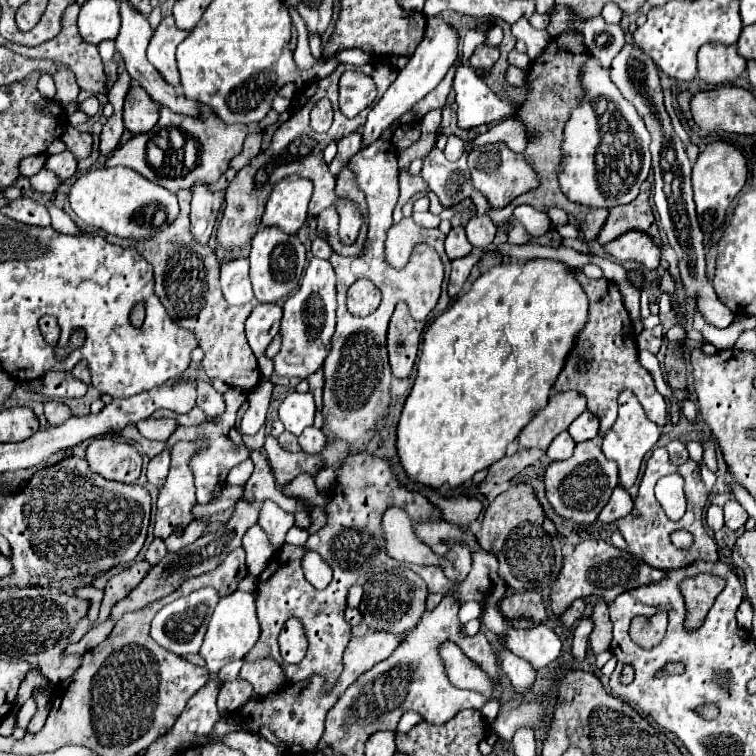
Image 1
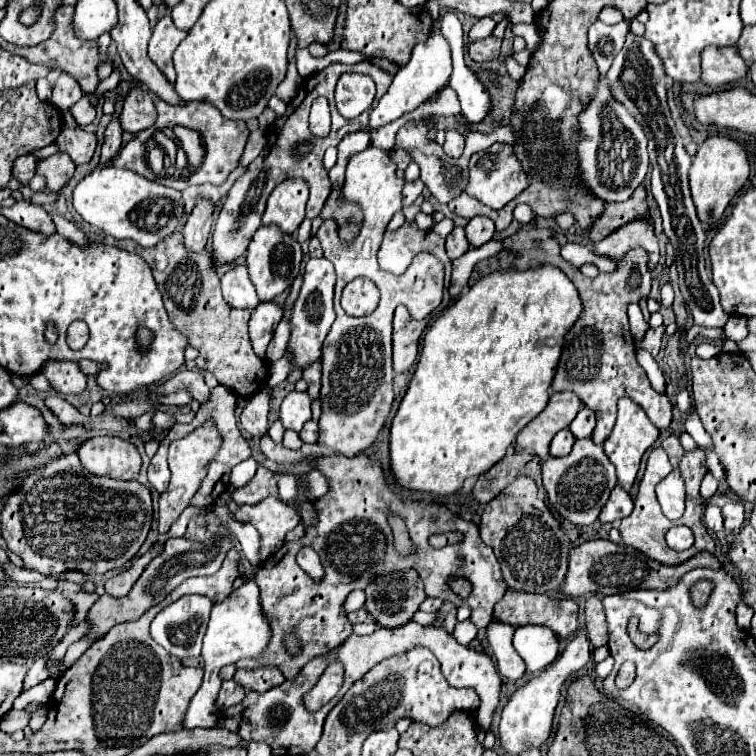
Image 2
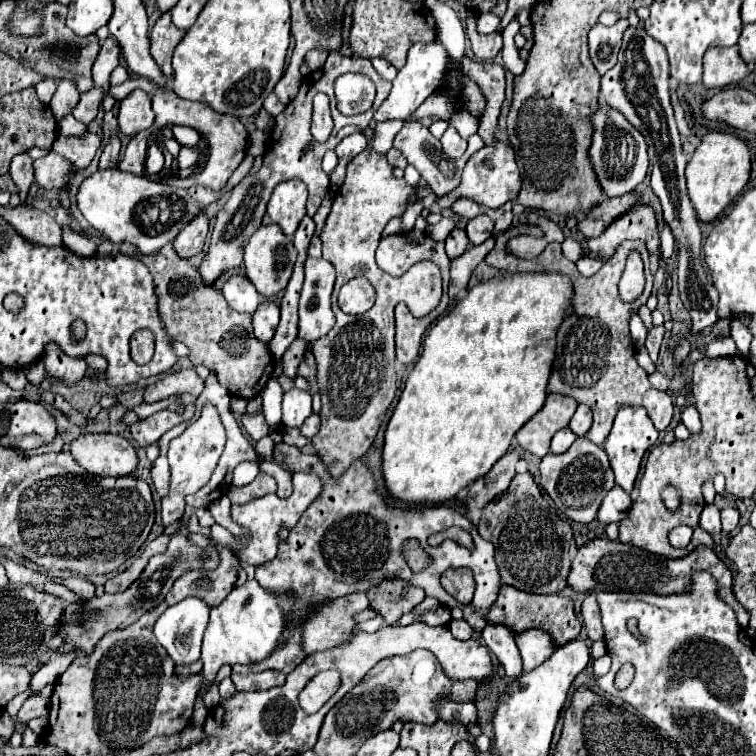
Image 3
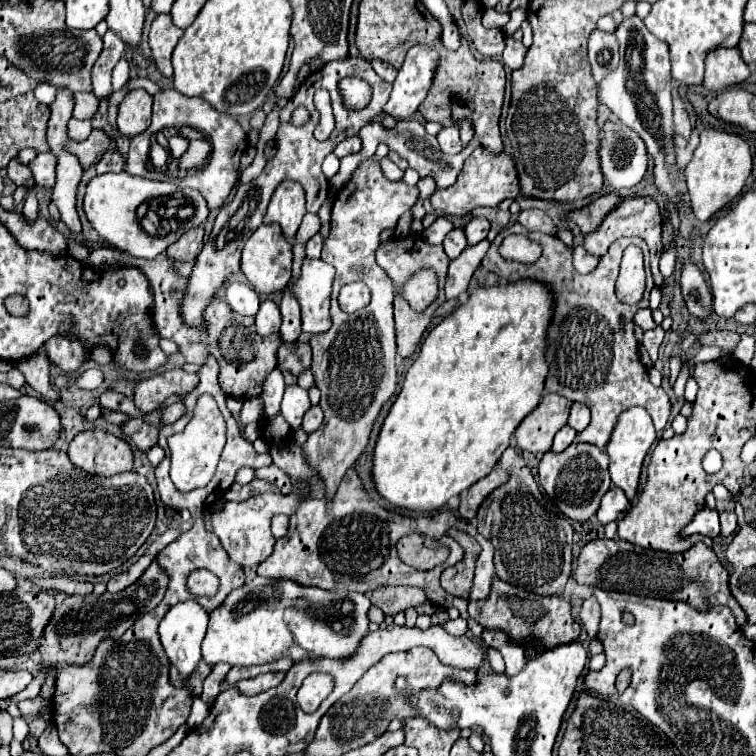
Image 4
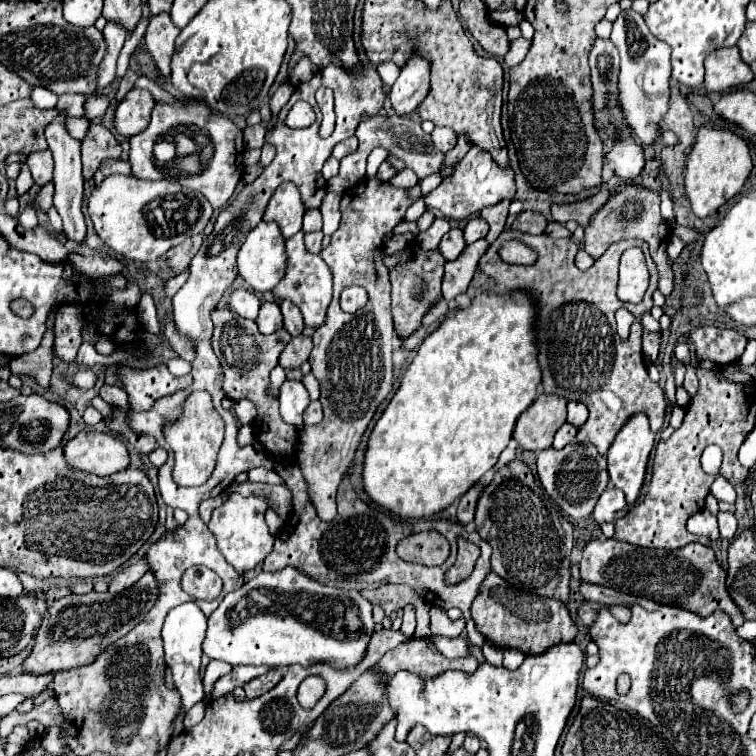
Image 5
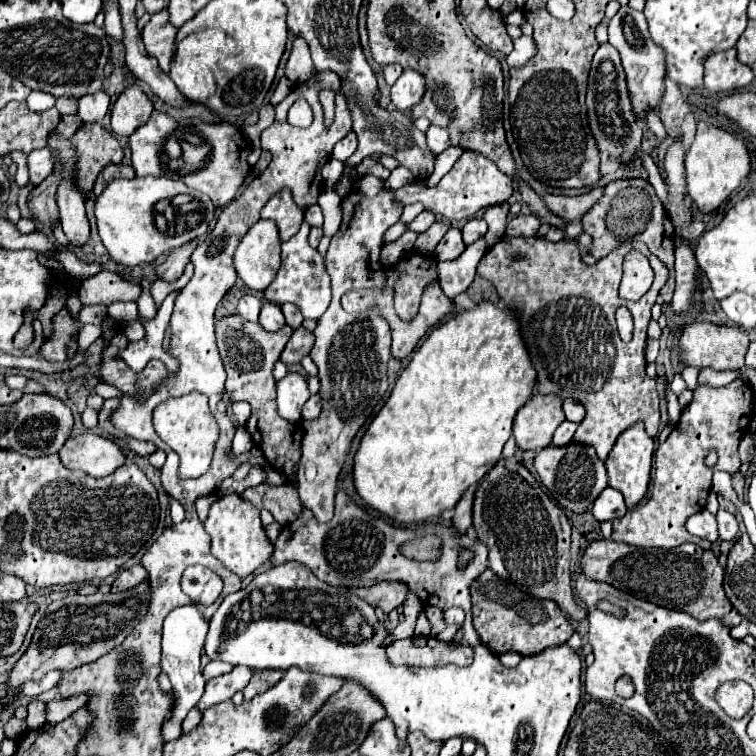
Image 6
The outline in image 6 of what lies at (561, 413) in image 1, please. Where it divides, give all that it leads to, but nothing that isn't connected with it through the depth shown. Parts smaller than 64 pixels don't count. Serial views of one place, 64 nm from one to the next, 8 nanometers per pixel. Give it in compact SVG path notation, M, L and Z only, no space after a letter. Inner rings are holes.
M532 394L518 410L514 438L522 450L542 450L552 442L554 430L564 422L562 398L556 394Z

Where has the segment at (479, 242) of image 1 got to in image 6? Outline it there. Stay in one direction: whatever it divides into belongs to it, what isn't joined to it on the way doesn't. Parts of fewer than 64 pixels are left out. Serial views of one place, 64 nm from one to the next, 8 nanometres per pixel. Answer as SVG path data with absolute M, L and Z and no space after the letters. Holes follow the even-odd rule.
M472 218L464 224L462 228L462 234L464 234L464 244L472 244L476 242L478 238L482 238L486 234L486 222L482 218Z

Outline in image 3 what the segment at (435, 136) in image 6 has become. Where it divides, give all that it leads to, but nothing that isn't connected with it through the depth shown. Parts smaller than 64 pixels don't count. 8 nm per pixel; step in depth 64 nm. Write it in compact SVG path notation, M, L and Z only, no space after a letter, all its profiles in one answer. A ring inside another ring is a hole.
M448 126L448 130L442 134L442 150L450 156L450 158L460 158L466 150L466 140L460 138L460 134L456 132L454 126Z

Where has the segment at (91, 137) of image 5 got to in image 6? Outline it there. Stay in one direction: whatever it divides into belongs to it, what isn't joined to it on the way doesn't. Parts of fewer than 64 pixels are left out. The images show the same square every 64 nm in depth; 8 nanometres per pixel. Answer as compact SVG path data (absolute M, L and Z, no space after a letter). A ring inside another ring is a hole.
M82 124L70 138L76 146L76 188L88 196L104 166L122 164L124 152L118 140L100 124Z

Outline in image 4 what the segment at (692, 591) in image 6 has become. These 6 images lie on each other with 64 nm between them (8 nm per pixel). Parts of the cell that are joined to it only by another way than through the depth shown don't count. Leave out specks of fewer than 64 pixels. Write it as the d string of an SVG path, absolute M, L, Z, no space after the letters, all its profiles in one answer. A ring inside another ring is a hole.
M620 538L592 540L580 550L576 582L588 586L602 586L606 590L616 590L616 592L660 598L660 600L680 600L700 610L706 610L714 604L728 606L738 626L746 622L744 610L736 604L734 596L728 590L728 570L718 562L714 550L702 542L696 542L686 552L668 554L668 552L652 552L636 544L624 542Z

